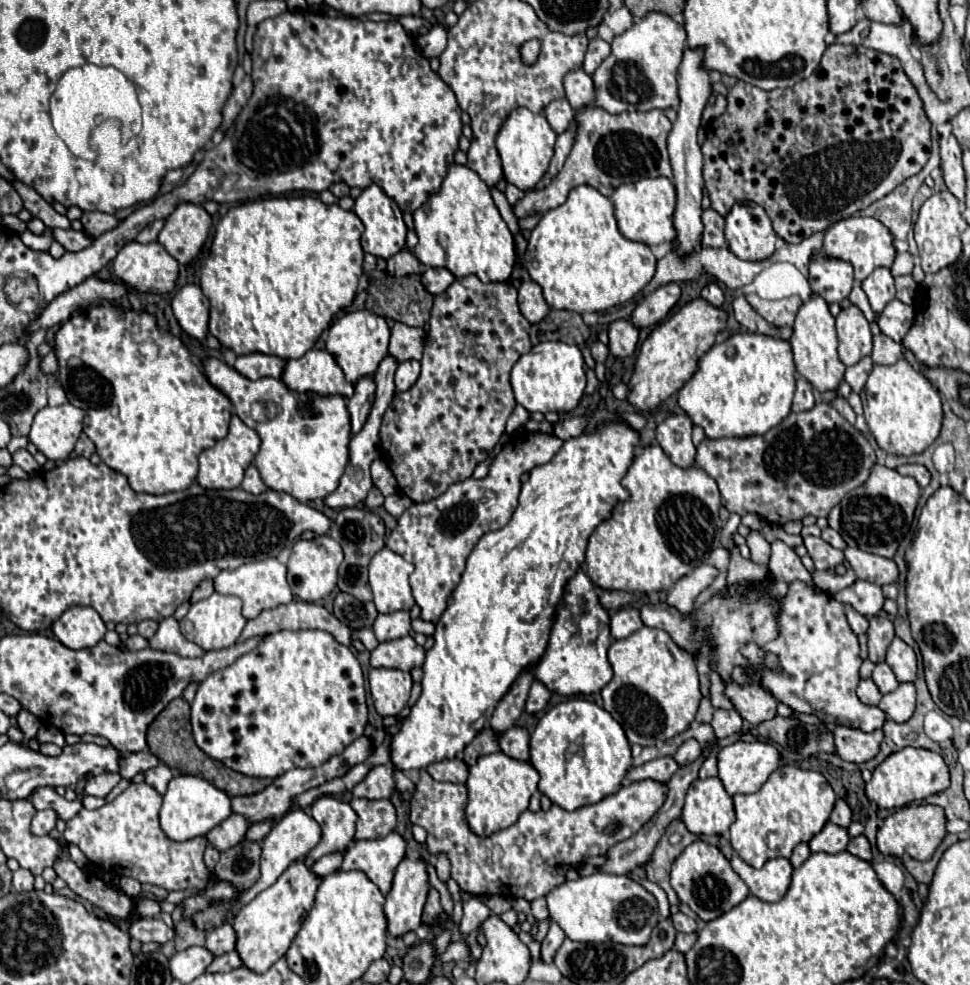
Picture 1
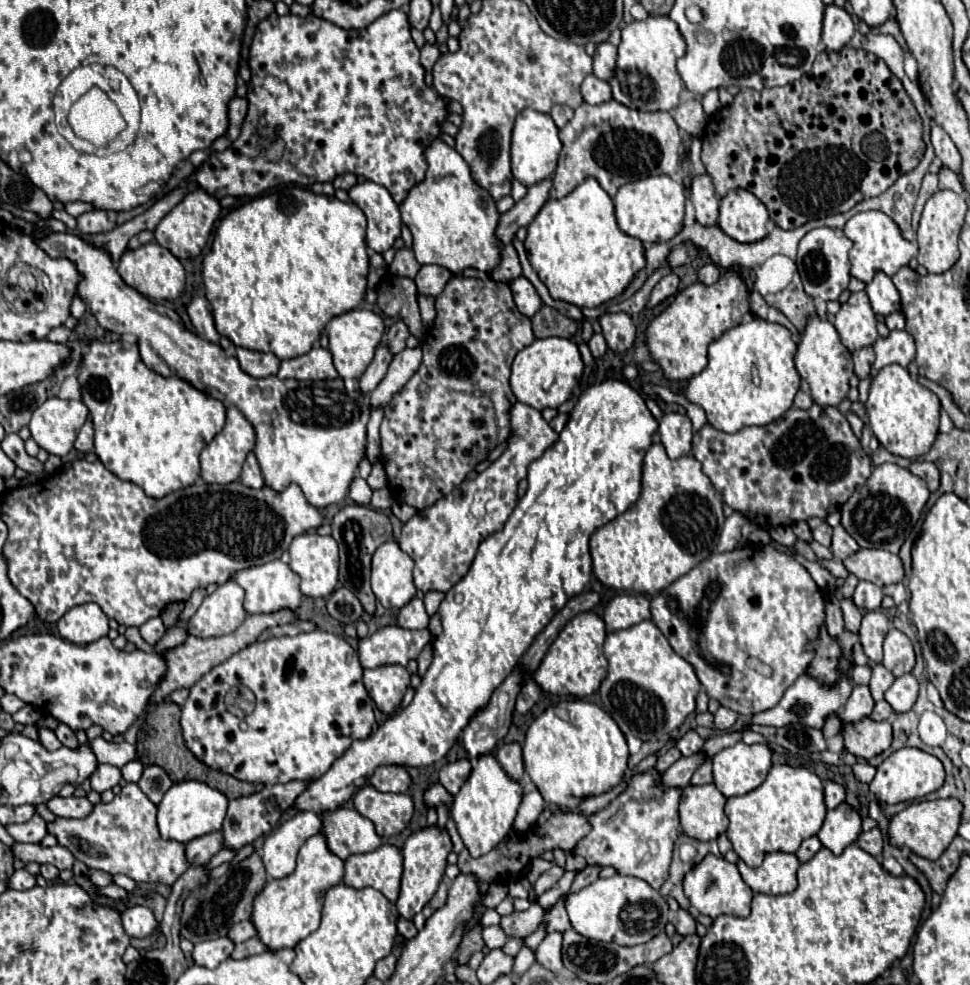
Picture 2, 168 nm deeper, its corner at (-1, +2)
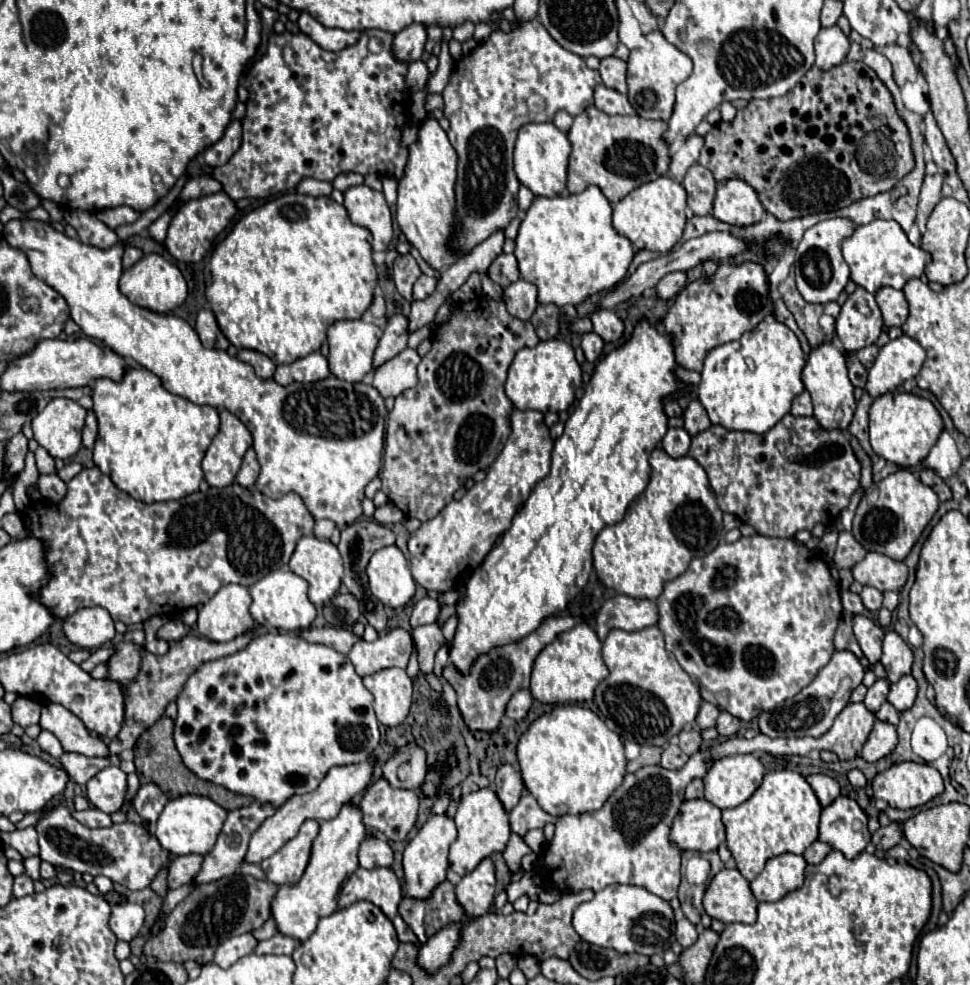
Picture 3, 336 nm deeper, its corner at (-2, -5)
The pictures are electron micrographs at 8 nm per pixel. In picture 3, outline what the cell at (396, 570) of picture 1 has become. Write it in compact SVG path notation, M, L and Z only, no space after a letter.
M397 546L377 550L367 564L369 590L389 608L401 608L415 596L415 580Z

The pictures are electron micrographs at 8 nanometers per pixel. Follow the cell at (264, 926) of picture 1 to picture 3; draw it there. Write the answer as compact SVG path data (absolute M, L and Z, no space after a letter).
M347 802L335 818L321 824L303 878L297 884L281 886L271 904L271 912L281 934L305 942L315 932L317 922L337 910L339 888L359 868L357 852L367 834L369 832L363 822L363 812L353 802Z

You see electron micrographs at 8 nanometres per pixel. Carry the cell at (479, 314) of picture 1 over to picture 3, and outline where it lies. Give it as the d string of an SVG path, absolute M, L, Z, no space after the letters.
M477 298L457 304L451 318L437 328L433 336L433 348L423 356L419 364L419 384L397 396L395 406L387 418L385 456L381 468L383 492L405 516L413 516L421 522L435 518L445 504L453 500L453 494L475 472L485 470L491 458L499 452L499 446L511 434L509 414L513 410L511 400L503 392L507 368L517 350L535 346L539 336L531 322L523 322L511 316L505 302Z

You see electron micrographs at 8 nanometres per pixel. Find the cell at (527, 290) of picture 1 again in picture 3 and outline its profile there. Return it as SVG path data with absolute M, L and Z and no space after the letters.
M517 280L503 290L507 312L519 320L529 320L537 308L537 288L527 280Z

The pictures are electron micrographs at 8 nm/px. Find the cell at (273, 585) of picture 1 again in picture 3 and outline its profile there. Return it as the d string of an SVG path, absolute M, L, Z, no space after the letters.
M275 570L267 574L265 578L261 578L249 588L253 596L253 604L251 604L253 620L265 628L277 628L285 632L299 632L309 628L317 616L317 610L313 602L309 602L307 598L307 588L309 588L309 582L293 574L291 570Z

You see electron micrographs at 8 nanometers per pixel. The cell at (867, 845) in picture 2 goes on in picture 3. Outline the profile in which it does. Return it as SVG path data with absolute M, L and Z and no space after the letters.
M889 822L887 826L881 826L881 828L873 834L873 840L871 840L871 842L873 842L873 844L881 844L883 850L889 850L889 848L893 848L895 844L899 844L901 838L903 838L903 834L901 834L899 822Z

